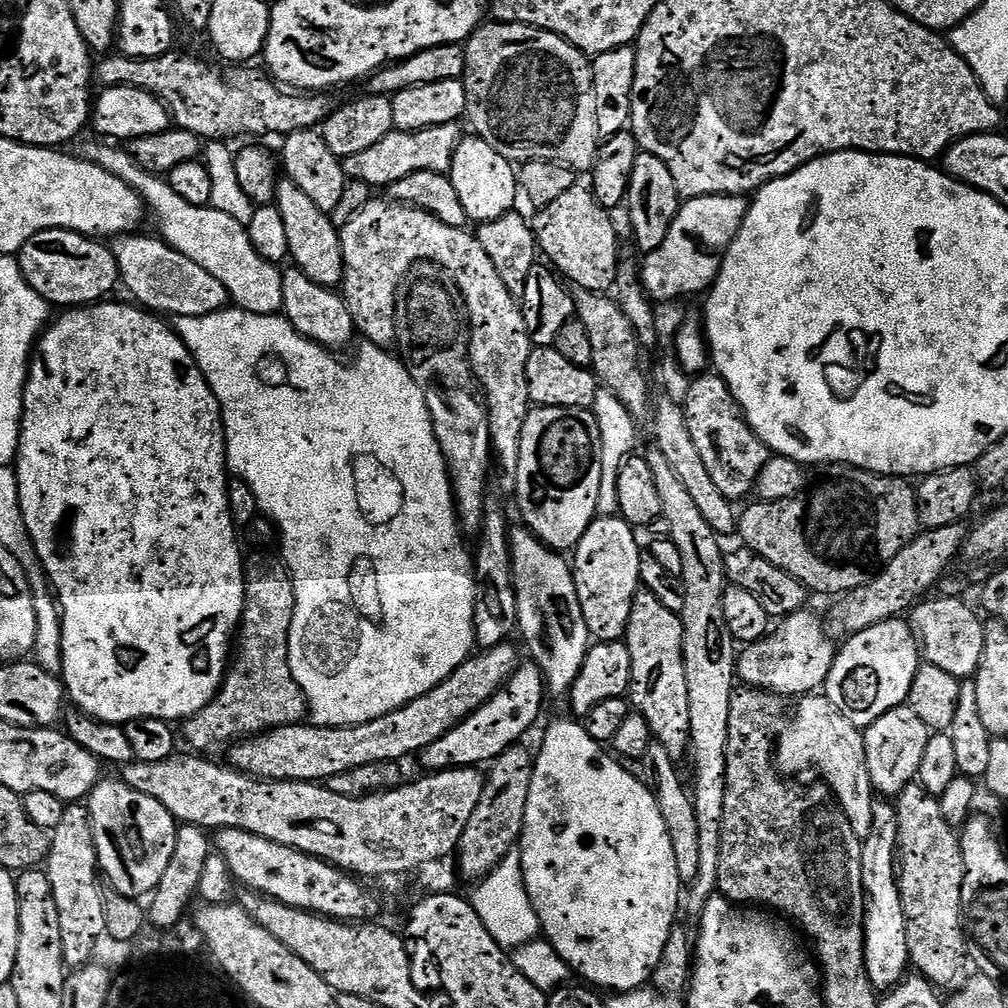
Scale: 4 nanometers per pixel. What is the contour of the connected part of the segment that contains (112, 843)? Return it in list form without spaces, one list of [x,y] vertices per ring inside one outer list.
[[[108,778],[101,779],[86,798],[88,816],[92,819],[96,853],[100,859],[100,872],[118,894],[144,898],[156,891],[170,854],[174,854],[178,821],[157,800],[131,798],[112,800],[112,784]]]

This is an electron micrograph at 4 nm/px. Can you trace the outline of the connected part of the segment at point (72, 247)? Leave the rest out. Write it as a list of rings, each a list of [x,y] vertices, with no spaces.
[[[47,228],[27,240],[19,250],[20,269],[26,282],[50,306],[82,308],[99,304],[120,284],[118,262],[107,243],[65,228]]]

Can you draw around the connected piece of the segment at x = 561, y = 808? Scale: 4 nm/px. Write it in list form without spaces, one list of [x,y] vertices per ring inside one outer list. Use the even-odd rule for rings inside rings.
[[[572,720],[554,721],[540,744],[540,752],[538,748],[534,756],[530,798],[526,798],[524,829],[518,841],[526,894],[537,912],[543,939],[552,944],[553,949],[575,975],[577,972],[578,975],[585,976],[589,980],[585,981],[596,990],[609,988],[607,991],[612,994],[632,992],[636,988],[645,987],[651,981],[652,972],[662,958],[663,947],[670,938],[671,930],[678,924],[676,911],[680,904],[682,908],[682,885],[678,878],[678,866],[674,862],[674,846],[670,842],[670,830],[666,830],[666,818],[662,818],[655,791],[648,784],[631,777],[615,755],[609,754],[598,741],[590,738],[590,734],[586,734],[583,723]]]

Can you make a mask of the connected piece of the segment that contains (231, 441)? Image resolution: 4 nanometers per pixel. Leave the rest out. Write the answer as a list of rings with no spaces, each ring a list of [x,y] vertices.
[[[227,306],[221,309],[220,312],[206,314],[205,317],[175,317],[174,327],[176,333],[182,338],[184,345],[190,350],[190,354],[196,359],[196,364],[202,370],[202,374],[206,378],[210,390],[220,403],[220,415],[224,422],[224,442],[228,449],[228,467],[231,475],[237,480],[244,480],[246,486],[250,486],[250,490],[254,490],[254,498],[258,502],[260,512],[272,521],[278,536],[280,532],[280,544],[284,547],[282,559],[292,574],[294,598],[296,599],[294,622],[290,626],[290,642],[288,643],[290,670],[294,674],[298,686],[304,691],[304,697],[308,699],[308,711],[311,723],[321,724],[324,728],[341,728],[347,724],[353,725],[370,722],[382,714],[392,712],[395,708],[406,706],[414,698],[426,694],[431,688],[441,684],[453,670],[458,666],[462,666],[462,662],[466,662],[469,656],[473,655],[474,649],[477,647],[476,631],[474,630],[476,580],[472,577],[472,561],[474,556],[470,548],[464,545],[463,538],[465,539],[465,537],[462,535],[460,520],[456,516],[456,500],[452,496],[452,479],[448,477],[448,463],[438,446],[438,438],[434,434],[434,426],[430,418],[430,410],[426,406],[426,398],[422,394],[422,390],[414,382],[414,378],[410,378],[407,368],[404,367],[403,363],[391,351],[379,348],[377,344],[369,344],[367,342],[361,343],[360,353],[349,364],[343,364],[336,357],[339,355],[333,354],[329,349],[322,347],[320,344],[315,344],[313,340],[308,340],[302,334],[298,334],[298,330],[294,330],[294,326],[288,320],[284,319],[283,315],[263,316],[262,314],[246,312],[244,309],[235,306]]]

